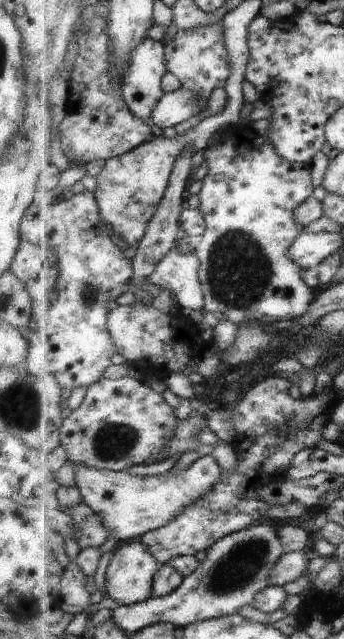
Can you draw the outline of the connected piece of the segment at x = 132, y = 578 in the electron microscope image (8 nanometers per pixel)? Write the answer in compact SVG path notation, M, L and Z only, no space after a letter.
M140 540L120 544L113 551L105 574L106 596L113 599L118 607L145 602L153 597L153 583L162 565L150 553L149 547Z

